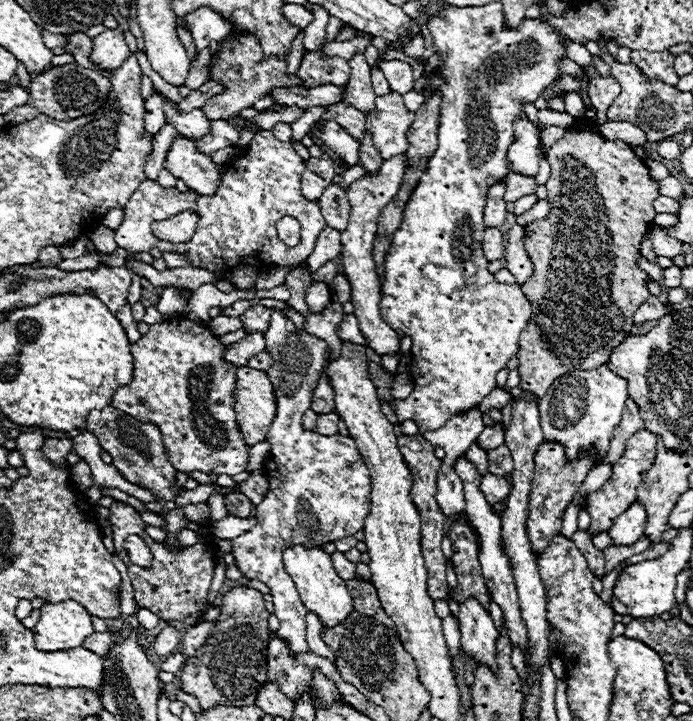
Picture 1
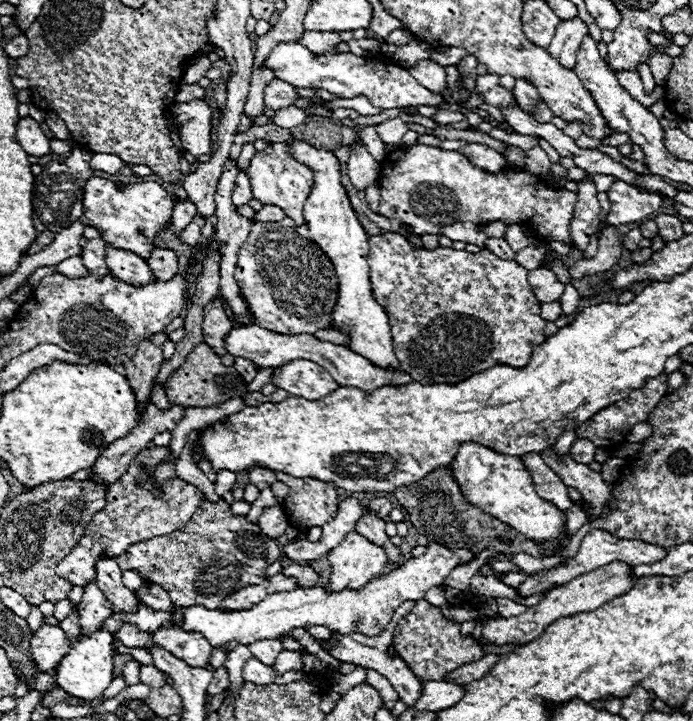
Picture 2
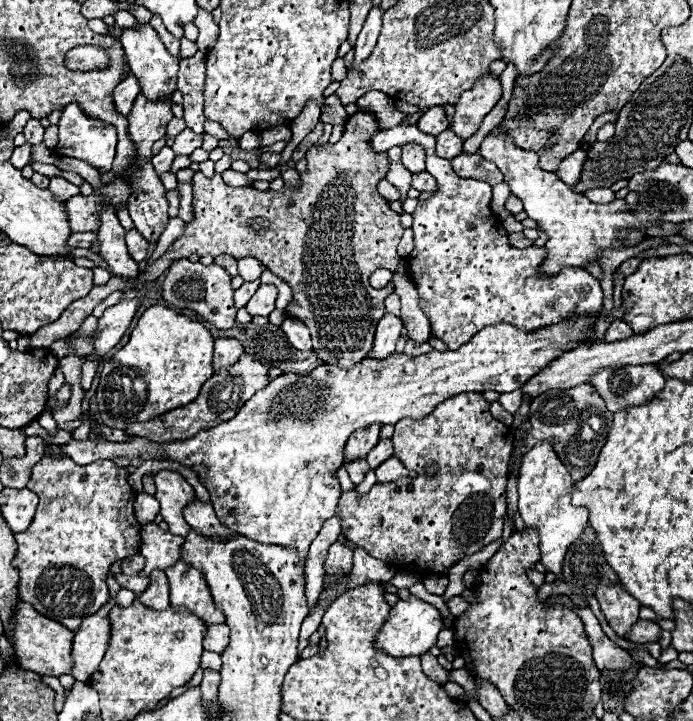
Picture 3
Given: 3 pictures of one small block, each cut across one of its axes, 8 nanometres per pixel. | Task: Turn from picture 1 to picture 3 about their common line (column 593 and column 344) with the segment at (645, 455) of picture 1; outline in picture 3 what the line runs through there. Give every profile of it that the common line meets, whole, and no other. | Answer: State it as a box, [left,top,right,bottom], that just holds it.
[338,394,514,574]

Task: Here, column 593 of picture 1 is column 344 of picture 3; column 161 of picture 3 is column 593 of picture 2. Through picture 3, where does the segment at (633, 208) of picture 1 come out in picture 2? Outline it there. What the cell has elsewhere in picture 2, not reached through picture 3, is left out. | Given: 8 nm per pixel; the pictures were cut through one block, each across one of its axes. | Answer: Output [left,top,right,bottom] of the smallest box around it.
[570,226,622,280]

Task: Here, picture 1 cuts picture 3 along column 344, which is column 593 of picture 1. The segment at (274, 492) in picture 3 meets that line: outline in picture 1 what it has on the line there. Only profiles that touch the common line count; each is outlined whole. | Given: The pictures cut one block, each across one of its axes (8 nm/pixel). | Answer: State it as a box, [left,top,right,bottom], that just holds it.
[538,364,628,458]

